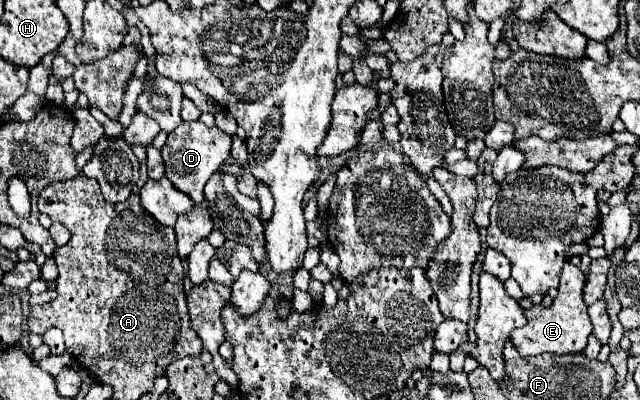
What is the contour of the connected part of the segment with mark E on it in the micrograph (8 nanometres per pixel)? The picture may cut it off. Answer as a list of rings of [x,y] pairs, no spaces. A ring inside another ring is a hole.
[[[566,262],[562,268],[562,274],[560,274],[558,296],[554,298],[554,302],[548,308],[536,304],[530,310],[524,310],[524,316],[528,320],[526,326],[516,328],[510,334],[512,344],[516,346],[516,350],[522,356],[540,356],[544,352],[576,354],[576,352],[582,352],[586,348],[588,336],[592,330],[590,330],[590,318],[586,314],[586,304],[582,298],[584,284],[586,284],[586,276],[582,274],[582,270],[578,266]]]

